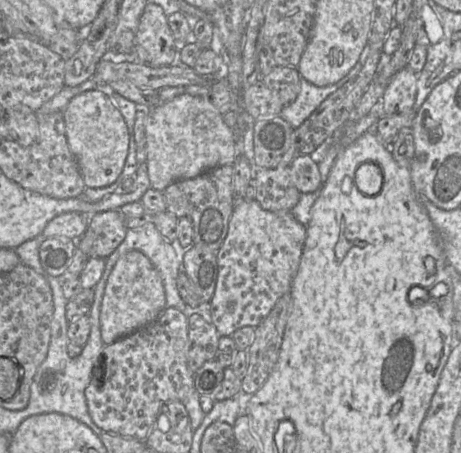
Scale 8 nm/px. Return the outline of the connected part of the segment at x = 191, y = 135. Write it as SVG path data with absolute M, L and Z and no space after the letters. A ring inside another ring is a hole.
M184 93L147 110L147 172L151 188L163 191L169 184L188 179L213 168L233 164L239 153L234 130L223 121L222 114L206 98Z

